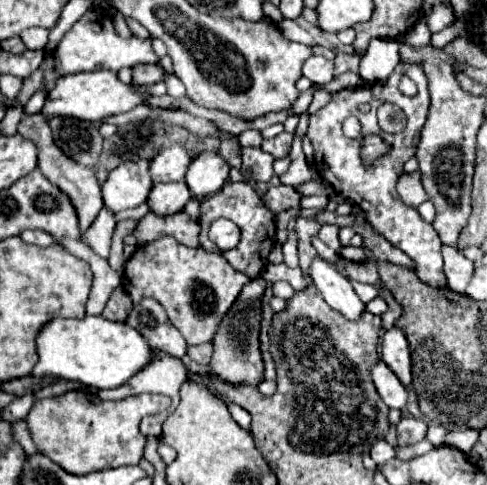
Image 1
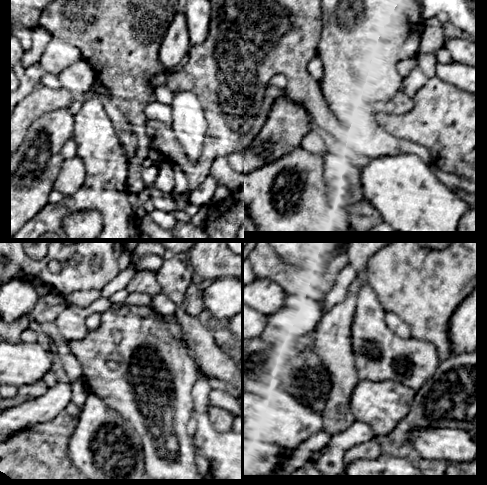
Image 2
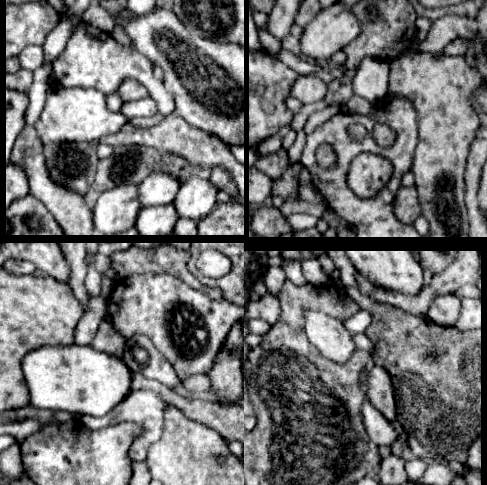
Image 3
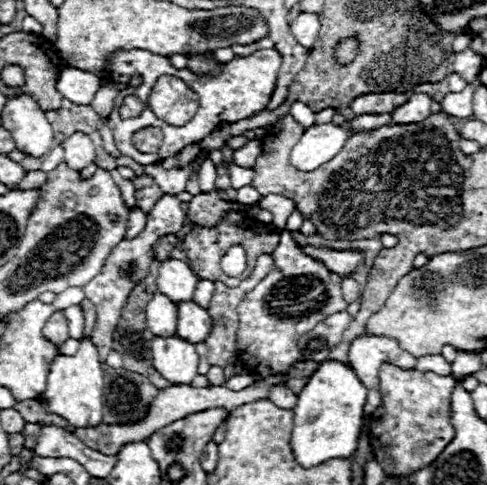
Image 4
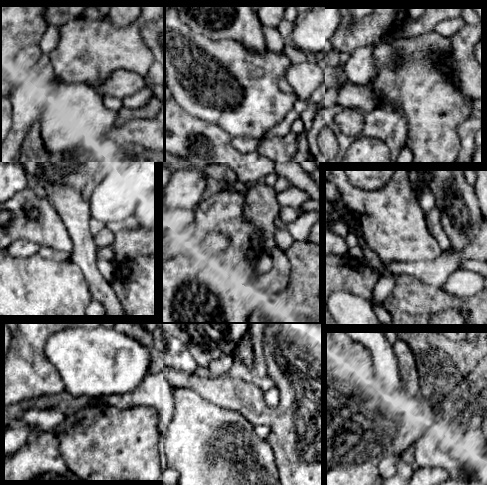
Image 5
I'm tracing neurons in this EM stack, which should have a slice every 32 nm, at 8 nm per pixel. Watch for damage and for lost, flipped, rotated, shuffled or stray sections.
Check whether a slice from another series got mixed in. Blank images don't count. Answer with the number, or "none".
none

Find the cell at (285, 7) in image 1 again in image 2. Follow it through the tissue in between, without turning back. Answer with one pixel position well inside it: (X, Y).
(47, 406)

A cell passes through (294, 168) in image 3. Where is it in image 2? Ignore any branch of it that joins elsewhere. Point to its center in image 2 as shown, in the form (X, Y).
(152, 262)

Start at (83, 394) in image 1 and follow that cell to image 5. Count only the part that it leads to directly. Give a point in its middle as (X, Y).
(105, 445)

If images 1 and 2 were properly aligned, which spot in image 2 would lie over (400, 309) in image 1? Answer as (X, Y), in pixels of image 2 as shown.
(147, 80)

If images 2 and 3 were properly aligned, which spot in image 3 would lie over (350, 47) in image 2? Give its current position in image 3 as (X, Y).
(216, 483)

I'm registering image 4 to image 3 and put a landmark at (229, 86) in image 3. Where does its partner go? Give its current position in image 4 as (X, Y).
(67, 228)

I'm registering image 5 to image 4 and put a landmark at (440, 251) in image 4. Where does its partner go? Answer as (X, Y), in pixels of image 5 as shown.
(272, 448)

